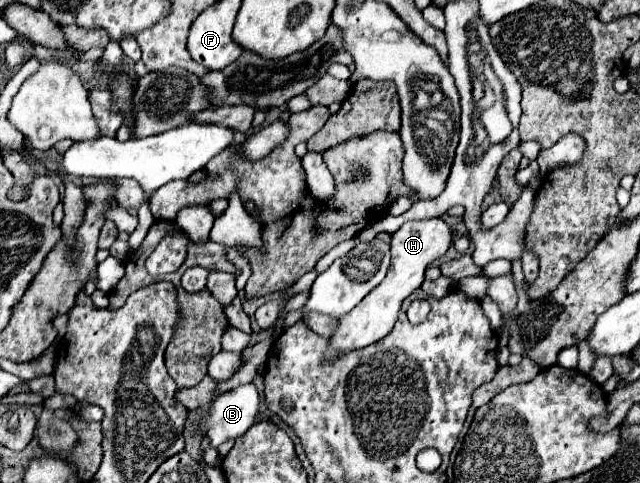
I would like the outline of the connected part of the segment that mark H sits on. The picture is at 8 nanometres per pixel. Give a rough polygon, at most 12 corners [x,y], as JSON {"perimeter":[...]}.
{"perimeter":[[442,217],[392,235],[386,279],[330,339],[328,359],[386,337],[426,267],[454,243]]}

